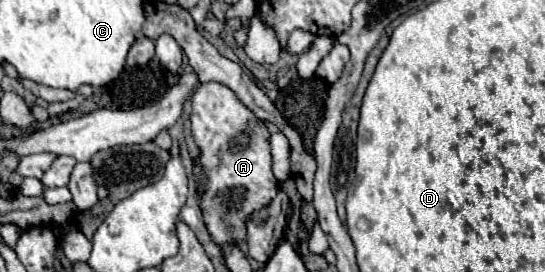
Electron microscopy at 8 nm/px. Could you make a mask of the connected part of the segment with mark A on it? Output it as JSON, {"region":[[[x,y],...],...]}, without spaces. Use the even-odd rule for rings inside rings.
{"region":[[[201,83],[193,95],[191,131],[201,151],[201,165],[209,183],[201,195],[201,211],[205,225],[219,247],[237,243],[245,245],[247,217],[267,205],[279,191],[271,171],[269,131],[267,127],[237,99],[237,95],[219,83]]]}

